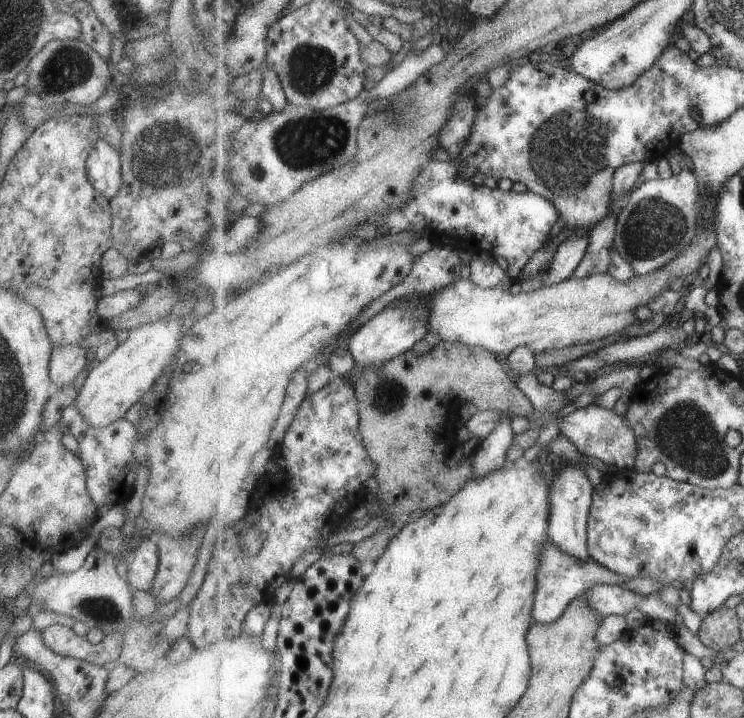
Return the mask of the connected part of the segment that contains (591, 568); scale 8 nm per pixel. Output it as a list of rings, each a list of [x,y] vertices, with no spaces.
[[[549,538],[547,548],[543,548],[542,563],[538,568],[538,590],[534,604],[533,616],[535,623],[551,624],[559,620],[571,601],[597,585],[619,585],[630,581],[626,576],[603,566],[592,557],[580,559],[567,554],[562,548],[557,548]]]

